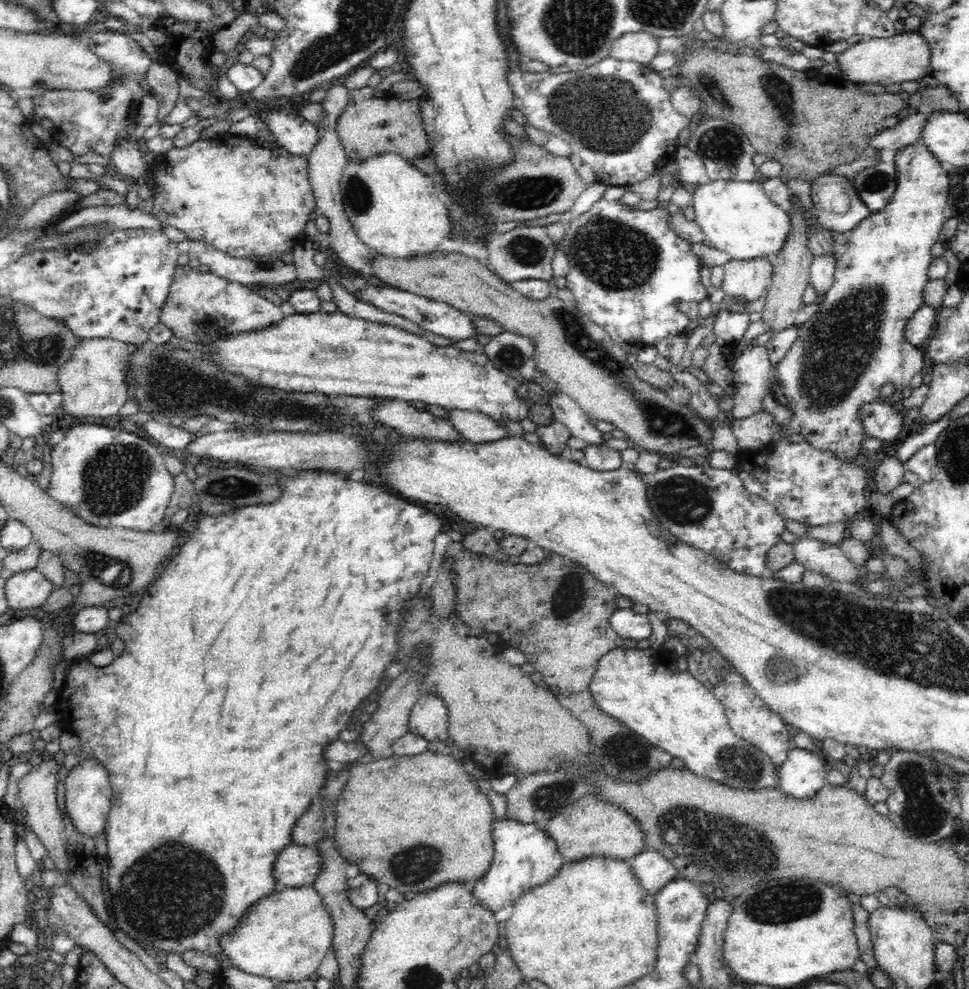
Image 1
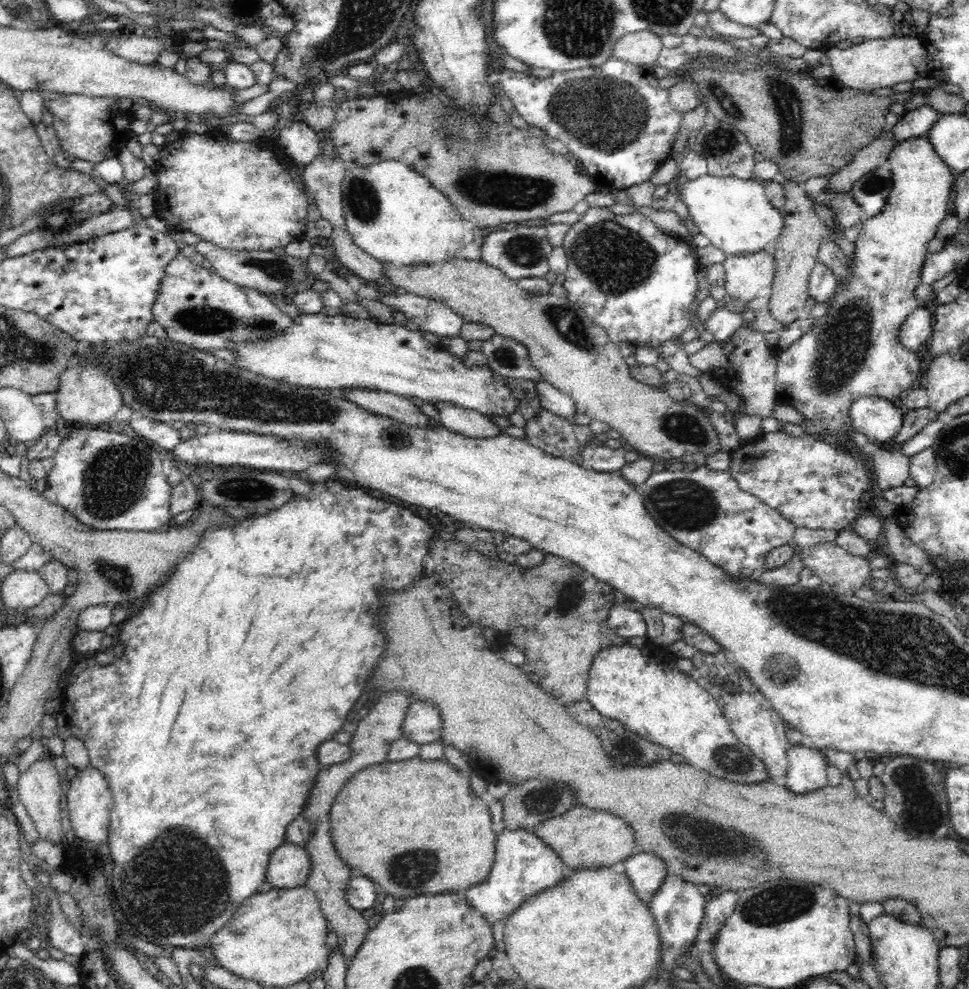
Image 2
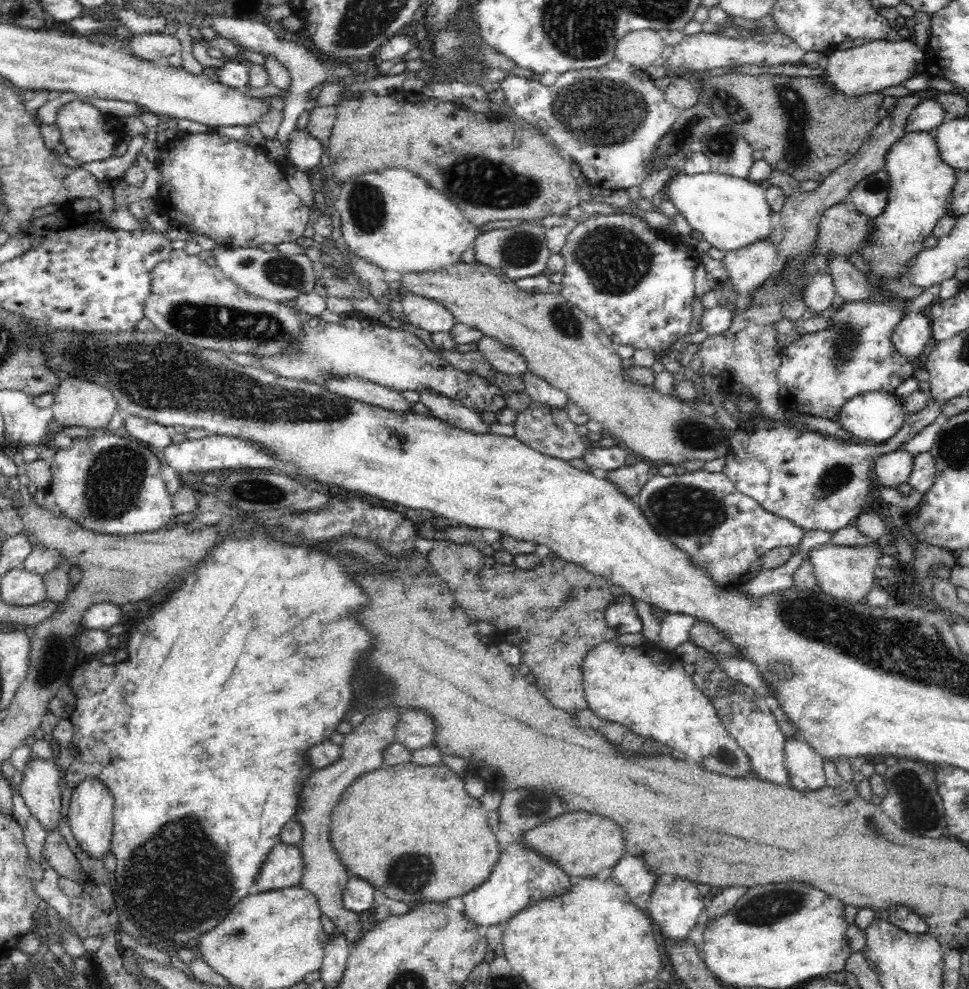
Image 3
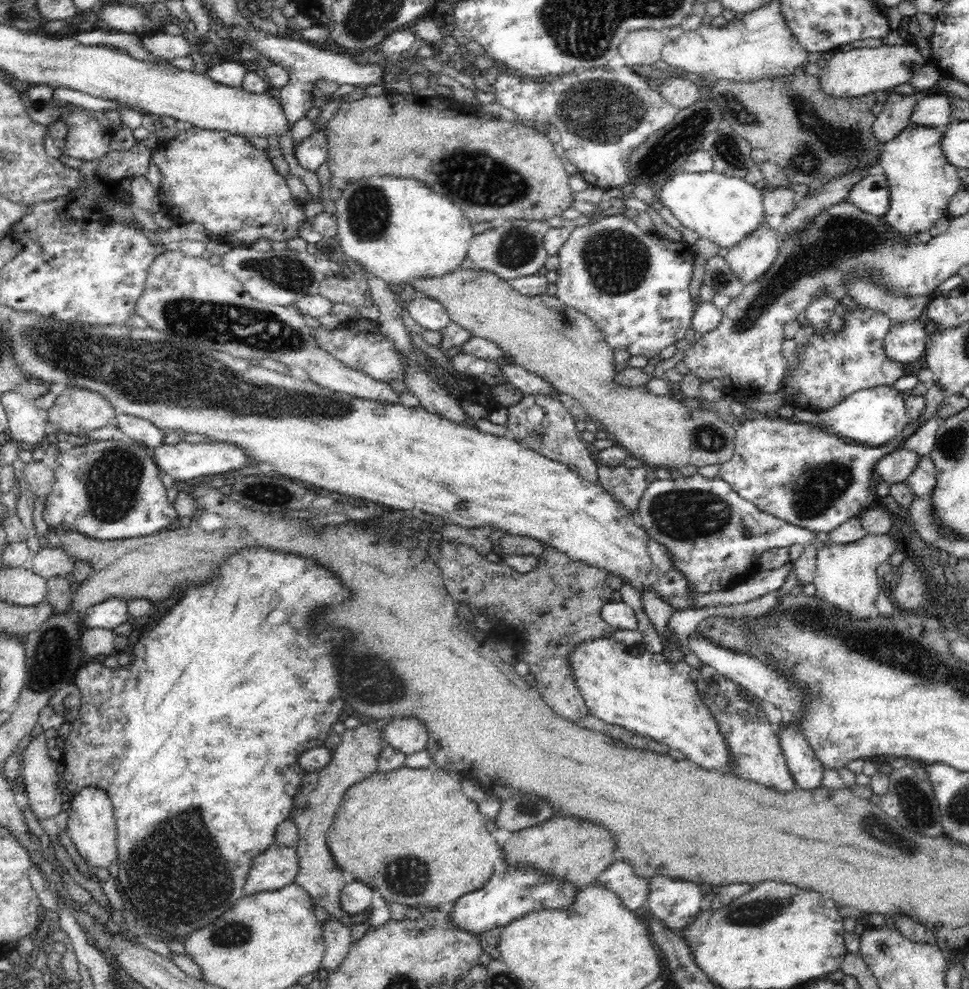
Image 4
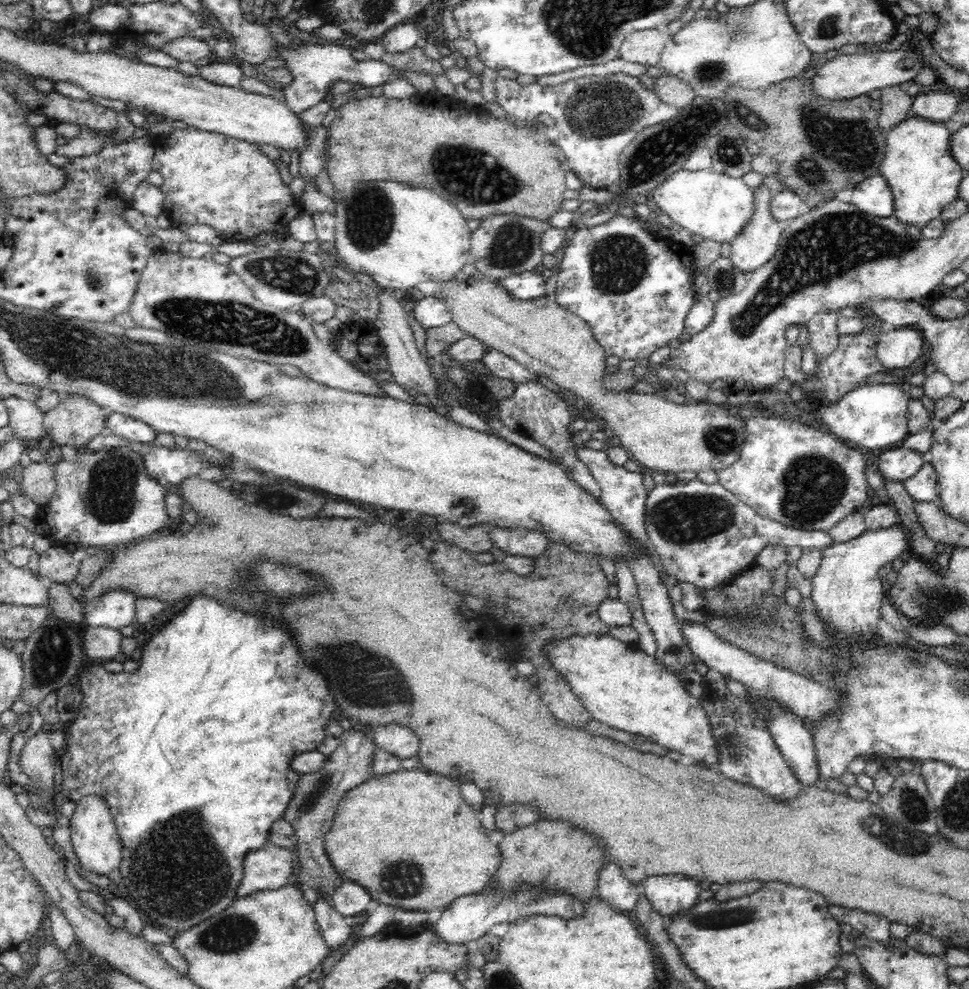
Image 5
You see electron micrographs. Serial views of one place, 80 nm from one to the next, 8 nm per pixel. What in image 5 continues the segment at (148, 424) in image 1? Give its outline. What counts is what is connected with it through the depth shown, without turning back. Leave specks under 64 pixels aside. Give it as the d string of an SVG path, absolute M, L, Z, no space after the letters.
M110 413L106 422L106 433L128 439L134 443L155 445L157 432L141 419L126 417L119 413Z

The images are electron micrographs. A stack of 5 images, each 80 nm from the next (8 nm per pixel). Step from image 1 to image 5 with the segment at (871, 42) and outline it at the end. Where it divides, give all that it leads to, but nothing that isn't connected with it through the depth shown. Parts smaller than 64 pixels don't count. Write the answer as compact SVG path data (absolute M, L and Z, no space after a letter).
M903 49L882 50L877 53L867 53L865 50L862 53L861 50L853 55L840 52L833 59L823 60L817 65L812 85L813 90L826 100L851 99L868 95L874 89L886 89L889 86L913 80L922 67L924 67L924 63L914 56L914 52Z

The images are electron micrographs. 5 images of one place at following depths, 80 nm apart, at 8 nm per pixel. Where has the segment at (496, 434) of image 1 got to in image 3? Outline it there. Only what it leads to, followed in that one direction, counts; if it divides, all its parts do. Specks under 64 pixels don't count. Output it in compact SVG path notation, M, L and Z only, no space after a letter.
M420 393L420 397L420 403L432 413L432 417L472 434L490 434L488 424L482 421L478 412L432 393Z

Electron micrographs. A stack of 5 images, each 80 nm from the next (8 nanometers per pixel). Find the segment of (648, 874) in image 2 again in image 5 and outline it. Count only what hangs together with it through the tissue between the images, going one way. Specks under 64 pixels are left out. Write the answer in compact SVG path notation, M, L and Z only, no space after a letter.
M610 863L601 870L598 876L598 882L595 890L603 900L609 900L610 904L616 906L618 910L627 910L632 912L633 908L641 901L643 892L642 882L633 882L625 874L625 868L618 866L616 863Z

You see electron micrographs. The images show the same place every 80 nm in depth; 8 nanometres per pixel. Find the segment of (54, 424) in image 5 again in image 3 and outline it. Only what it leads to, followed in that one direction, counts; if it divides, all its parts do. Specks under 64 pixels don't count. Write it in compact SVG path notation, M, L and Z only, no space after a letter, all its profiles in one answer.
M80 375L62 376L61 383L54 393L55 402L52 404L51 410L54 420L62 429L74 425L101 430L118 412L117 398L114 398L114 394L110 392L109 388L103 384L98 384L97 380L81 378Z

